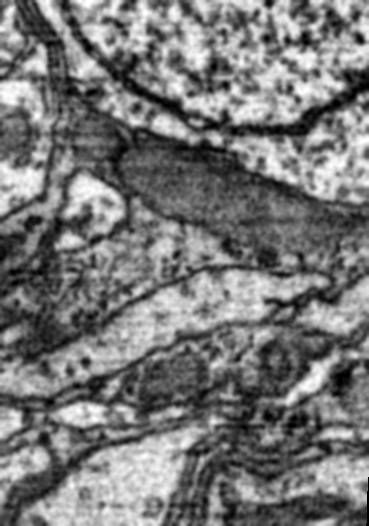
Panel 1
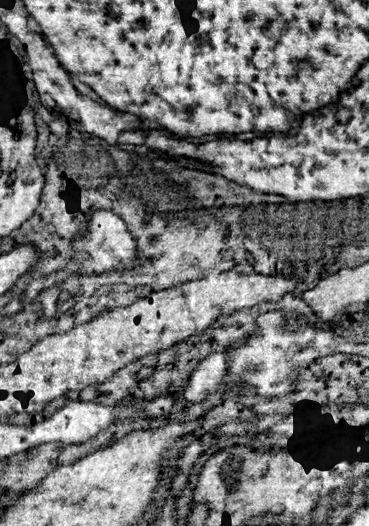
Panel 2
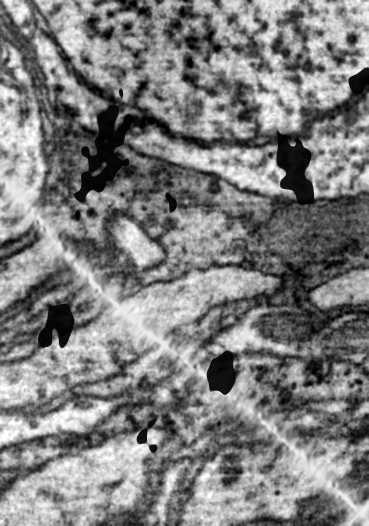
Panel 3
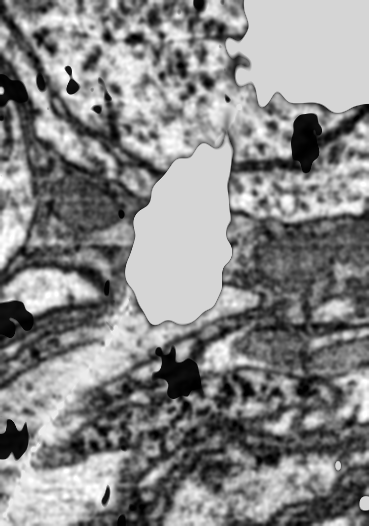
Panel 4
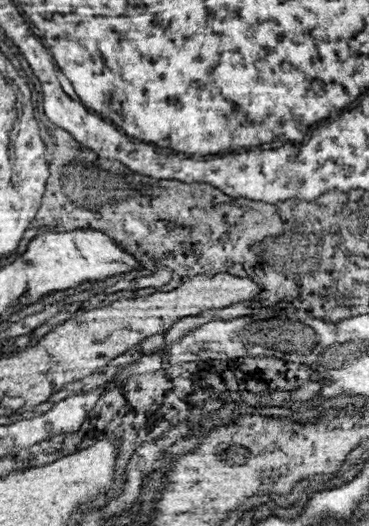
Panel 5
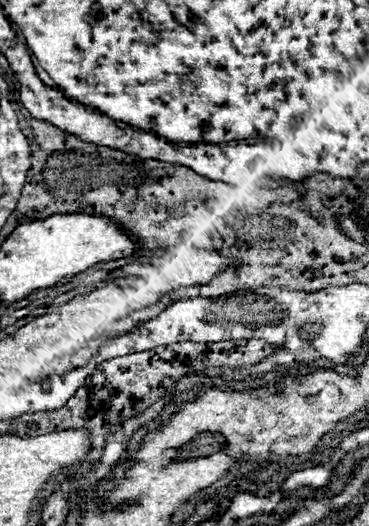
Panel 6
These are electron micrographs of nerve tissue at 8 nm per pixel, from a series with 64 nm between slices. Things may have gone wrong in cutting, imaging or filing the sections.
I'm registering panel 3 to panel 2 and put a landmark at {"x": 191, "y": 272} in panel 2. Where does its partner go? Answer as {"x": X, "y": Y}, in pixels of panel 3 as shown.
{"x": 191, "y": 265}

